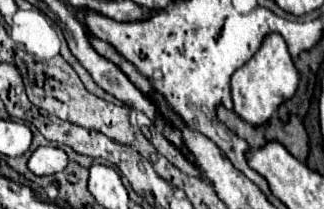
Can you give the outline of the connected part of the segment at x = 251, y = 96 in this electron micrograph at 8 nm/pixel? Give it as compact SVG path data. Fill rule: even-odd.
M267 33L259 51L231 77L231 95L235 105L233 109L239 117L243 117L251 125L265 123L283 101L295 95L297 83L299 83L299 73L287 51L285 39L279 33Z

